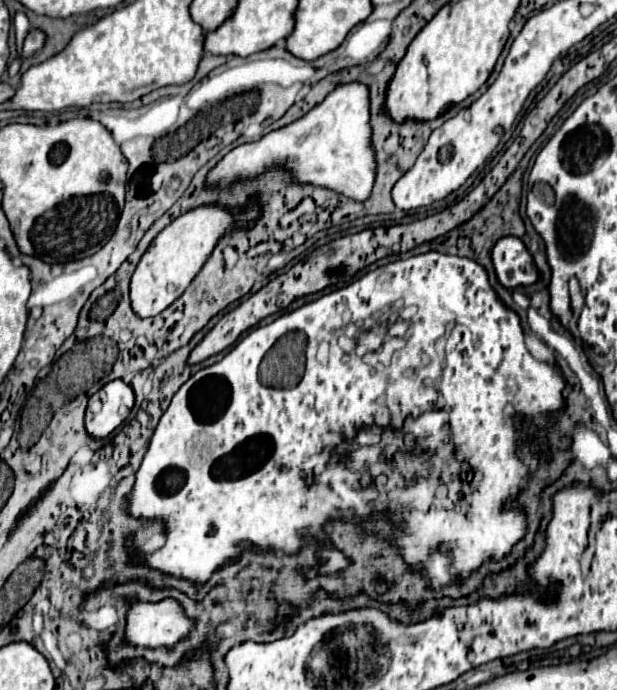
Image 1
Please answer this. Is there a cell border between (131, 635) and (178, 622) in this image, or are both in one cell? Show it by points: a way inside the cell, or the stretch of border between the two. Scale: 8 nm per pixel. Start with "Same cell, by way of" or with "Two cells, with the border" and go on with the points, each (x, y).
Same cell, by way of (155, 631)

